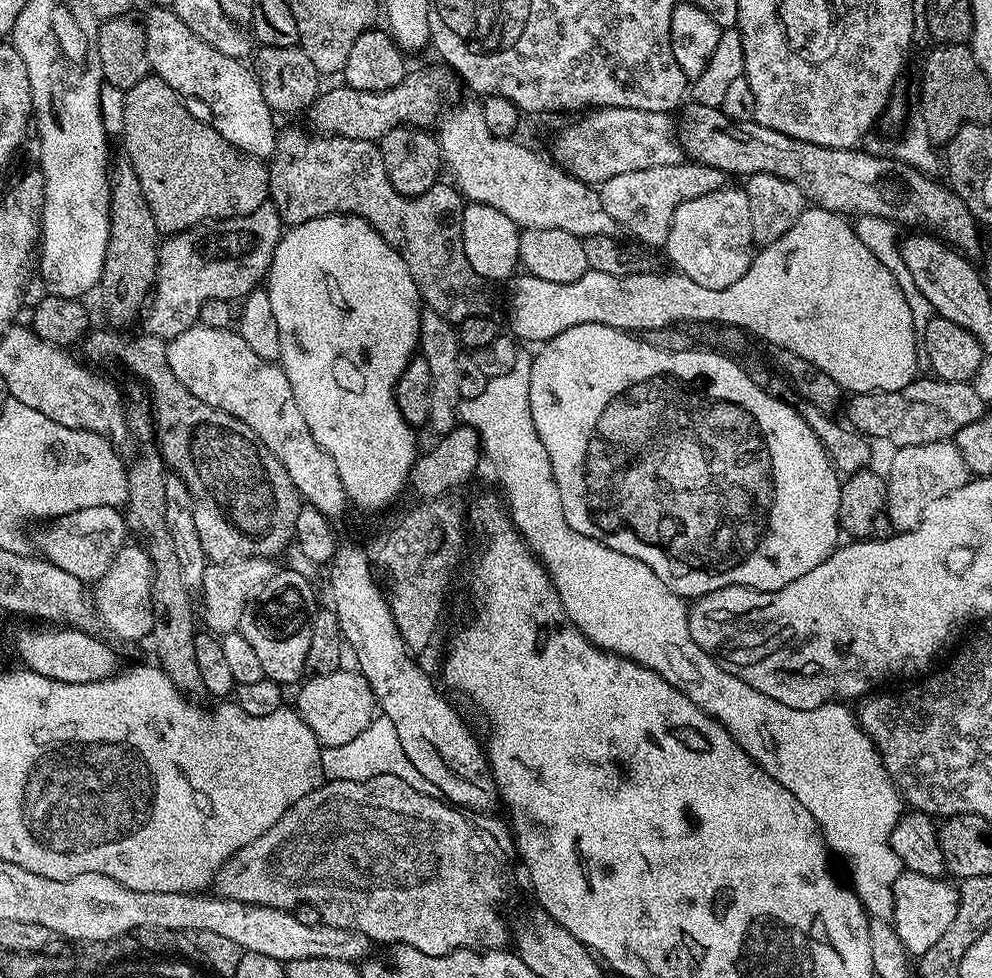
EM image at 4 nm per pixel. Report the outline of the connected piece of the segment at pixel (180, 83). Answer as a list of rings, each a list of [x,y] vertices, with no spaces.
[[[171,7],[154,9],[146,16],[144,29],[151,75],[162,78],[162,82],[181,97],[189,101],[201,100],[212,115],[212,127],[226,138],[226,142],[255,160],[271,160],[278,139],[277,117],[272,108],[266,106],[266,98],[262,98],[255,71],[249,65],[247,68],[244,60],[230,58],[222,54],[222,50],[214,50],[210,42],[202,42]]]

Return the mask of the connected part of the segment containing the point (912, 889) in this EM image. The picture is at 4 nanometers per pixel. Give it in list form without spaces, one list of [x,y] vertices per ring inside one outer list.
[[[901,871],[900,877],[892,887],[894,910],[890,921],[896,929],[898,938],[909,957],[918,958],[942,938],[942,934],[954,922],[954,914],[958,914],[960,893],[955,887],[948,885],[947,879],[927,876],[921,872]]]

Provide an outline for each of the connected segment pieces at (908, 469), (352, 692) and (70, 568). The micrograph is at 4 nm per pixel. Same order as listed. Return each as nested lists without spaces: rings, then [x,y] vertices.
[[[939,440],[926,442],[922,446],[906,446],[893,451],[892,465],[886,471],[888,481],[888,502],[886,505],[886,520],[893,524],[896,532],[910,532],[920,524],[920,517],[926,509],[938,498],[950,494],[958,486],[962,486],[969,479],[970,473],[966,462],[962,462],[962,454],[957,450],[955,443]]]
[[[351,671],[312,676],[299,685],[301,688],[294,703],[295,711],[300,713],[306,726],[310,726],[316,740],[324,748],[346,746],[346,742],[358,738],[358,734],[362,734],[362,730],[366,730],[366,726],[370,726],[378,715],[376,695],[368,685],[368,679],[361,676],[359,671]]]
[[[90,506],[82,510],[74,510],[65,516],[41,523],[37,528],[40,529],[36,532],[36,540],[34,536],[34,548],[37,548],[35,551],[54,566],[66,570],[66,574],[74,574],[74,578],[85,582],[99,582],[114,562],[114,558],[130,540],[128,524],[124,520],[123,511],[120,508],[111,508],[110,506]]]

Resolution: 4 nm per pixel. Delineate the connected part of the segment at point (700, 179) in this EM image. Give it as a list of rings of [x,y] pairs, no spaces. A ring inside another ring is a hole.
[[[681,162],[674,166],[650,166],[650,170],[630,170],[630,174],[617,174],[599,185],[600,201],[610,214],[613,225],[625,228],[641,245],[649,249],[667,245],[670,222],[674,210],[690,198],[708,194],[725,187],[725,173],[714,166]],[[644,243],[644,244],[643,244]],[[652,247],[652,248],[651,248]]]

